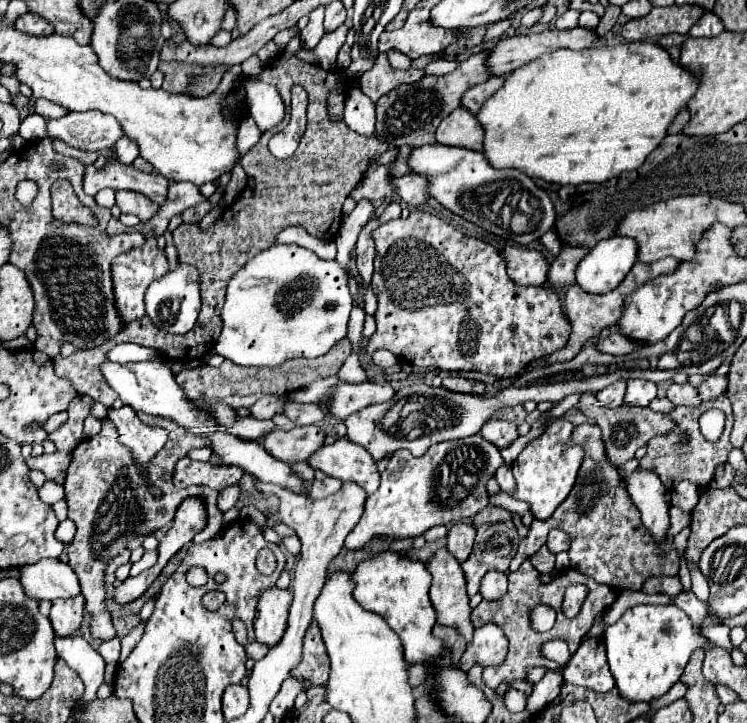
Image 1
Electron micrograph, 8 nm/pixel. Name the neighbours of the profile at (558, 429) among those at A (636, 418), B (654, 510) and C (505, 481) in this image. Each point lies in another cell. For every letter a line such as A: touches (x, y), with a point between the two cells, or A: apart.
A: apart
B: apart
C: touches (514, 479)

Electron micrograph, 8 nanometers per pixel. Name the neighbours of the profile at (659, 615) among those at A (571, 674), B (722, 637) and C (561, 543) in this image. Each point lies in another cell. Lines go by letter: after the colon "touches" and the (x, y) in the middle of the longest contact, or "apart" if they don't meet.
A: touches (608, 661)
B: touches (706, 637)
C: apart

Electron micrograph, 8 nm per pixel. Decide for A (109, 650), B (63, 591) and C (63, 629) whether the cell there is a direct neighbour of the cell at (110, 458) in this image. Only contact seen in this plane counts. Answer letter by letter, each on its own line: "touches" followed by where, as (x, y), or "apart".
A: touches (109, 639)
B: touches (76, 575)
C: touches (84, 598)

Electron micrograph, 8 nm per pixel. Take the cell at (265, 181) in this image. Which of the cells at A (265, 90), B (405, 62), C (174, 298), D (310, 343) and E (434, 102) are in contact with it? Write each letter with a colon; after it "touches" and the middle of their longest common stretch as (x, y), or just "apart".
A: touches (269, 84)
B: touches (398, 69)
C: touches (199, 309)
D: touches (226, 290)
E: touches (398, 86)

